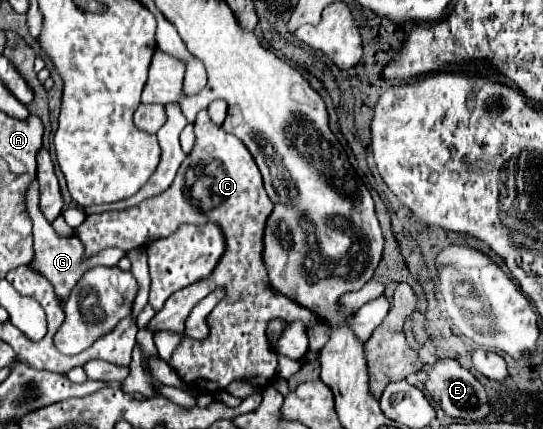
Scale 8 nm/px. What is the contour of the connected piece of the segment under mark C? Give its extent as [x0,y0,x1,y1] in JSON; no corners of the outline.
[76,109,318,393]

